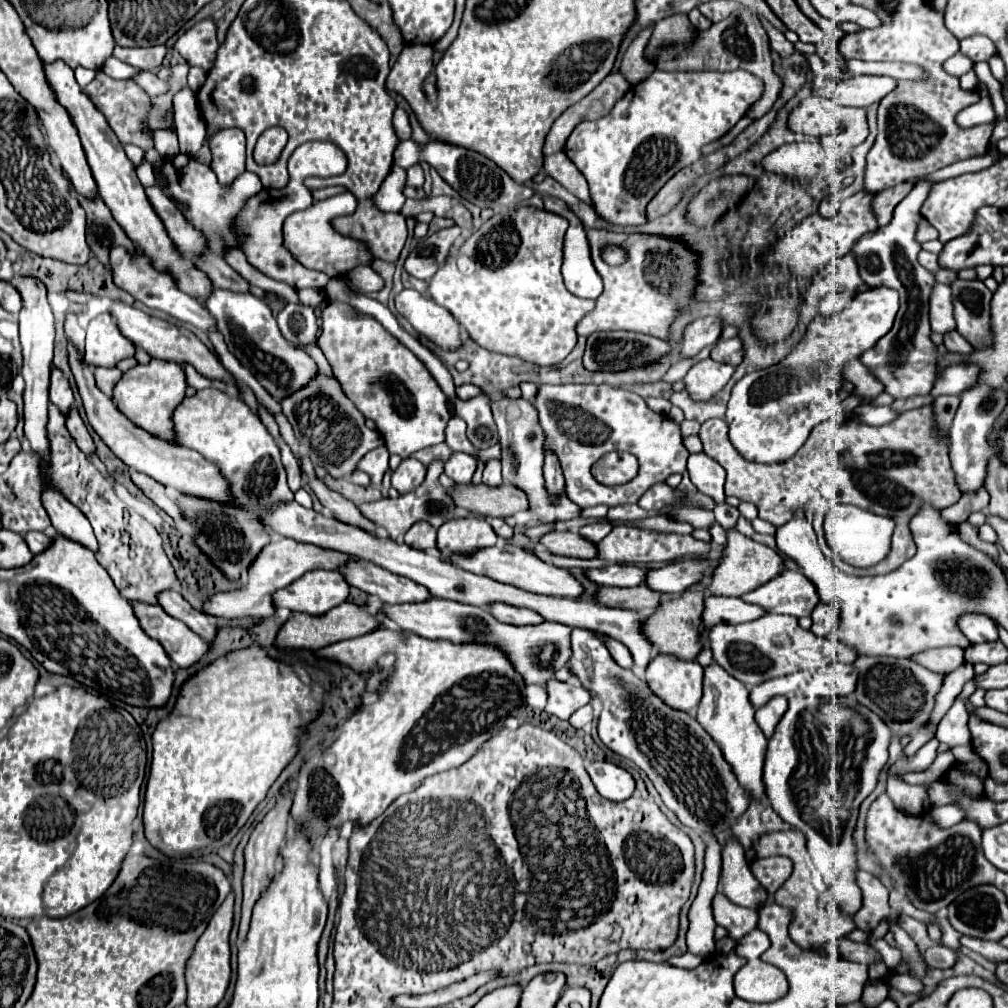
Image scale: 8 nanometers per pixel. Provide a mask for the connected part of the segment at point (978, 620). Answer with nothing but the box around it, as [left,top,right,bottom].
[957,613,997,643]

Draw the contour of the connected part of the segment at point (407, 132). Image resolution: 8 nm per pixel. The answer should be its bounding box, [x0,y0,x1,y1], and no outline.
[393,107,411,139]

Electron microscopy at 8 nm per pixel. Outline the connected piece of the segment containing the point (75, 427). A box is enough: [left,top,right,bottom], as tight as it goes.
[65,405,95,455]

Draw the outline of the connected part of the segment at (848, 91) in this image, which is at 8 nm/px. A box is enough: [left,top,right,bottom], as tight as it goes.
[811,75,895,107]

